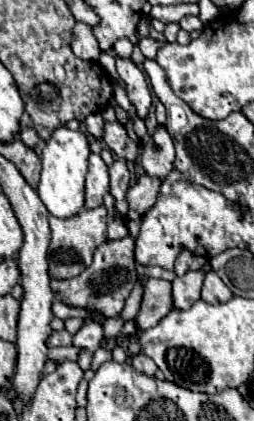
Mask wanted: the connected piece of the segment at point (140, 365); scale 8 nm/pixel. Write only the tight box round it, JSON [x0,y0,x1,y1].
[131,353,157,377]

